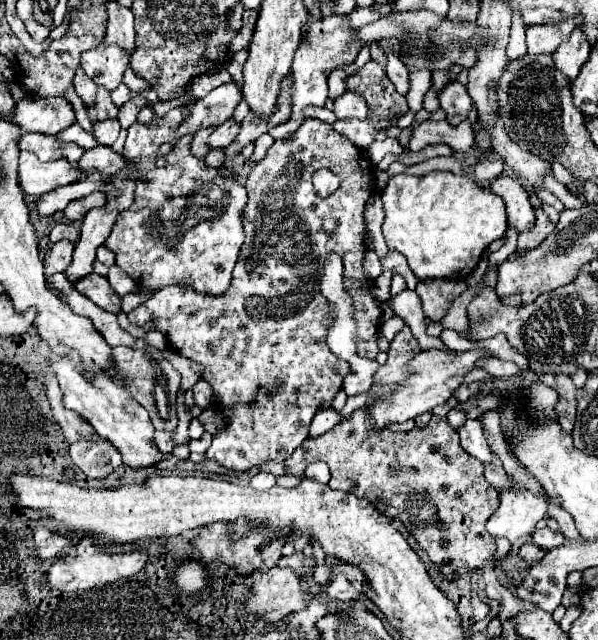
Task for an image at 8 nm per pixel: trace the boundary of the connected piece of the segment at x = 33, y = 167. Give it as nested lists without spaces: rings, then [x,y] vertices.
[[[20,152],[18,182],[26,196],[38,198],[54,188],[76,182],[82,176],[84,174],[76,166],[70,166],[66,158],[58,158],[54,162],[44,164],[34,152]]]

